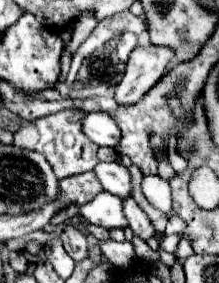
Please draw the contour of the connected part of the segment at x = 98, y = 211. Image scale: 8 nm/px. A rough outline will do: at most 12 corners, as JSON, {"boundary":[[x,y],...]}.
{"boundary":[[96,194],[86,206],[70,205],[52,217],[62,224],[80,214],[92,224],[126,228],[122,200]]}

